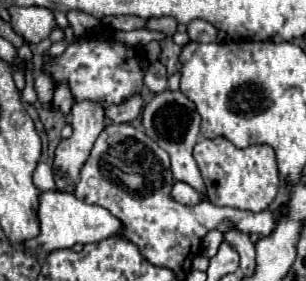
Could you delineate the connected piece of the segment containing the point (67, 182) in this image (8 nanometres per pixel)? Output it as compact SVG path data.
M89 99L75 101L71 111L71 125L73 135L57 145L53 159L53 163L65 171L63 177L55 177L57 189L69 193L79 181L79 169L87 161L97 135L105 127L105 107Z

